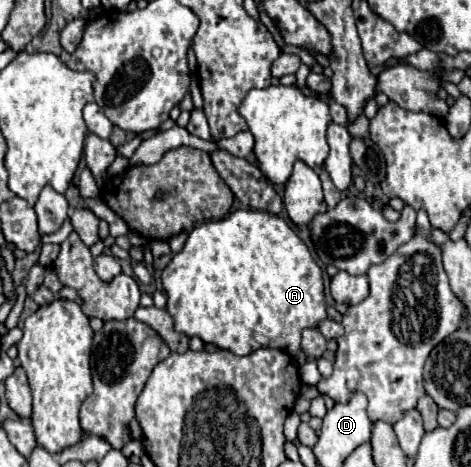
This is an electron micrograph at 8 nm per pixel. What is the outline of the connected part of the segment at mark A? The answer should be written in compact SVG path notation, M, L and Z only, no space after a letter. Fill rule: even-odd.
M236 210L222 220L196 226L184 242L184 248L174 254L170 264L162 270L162 286L168 296L166 310L174 318L178 332L198 336L236 356L246 356L268 346L296 356L300 352L302 330L314 328L326 318L320 266L312 260L306 244L280 216L262 210Z

